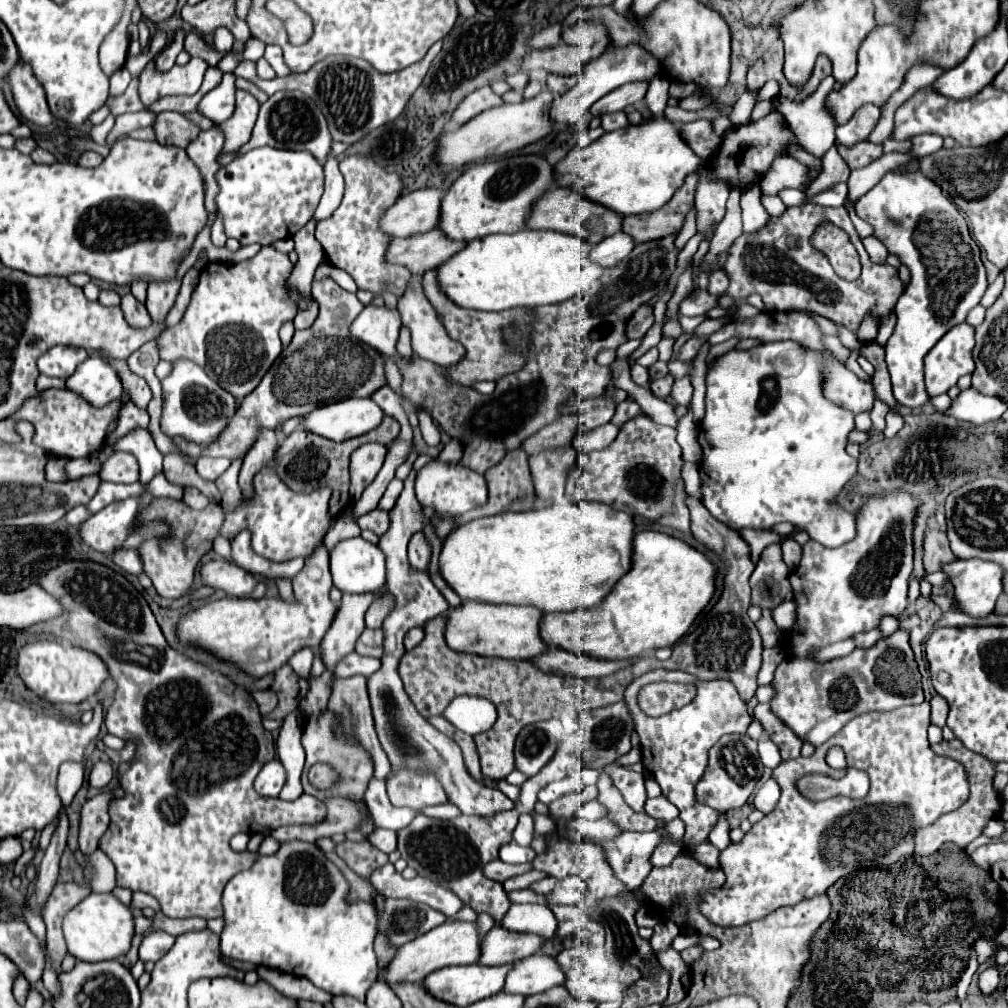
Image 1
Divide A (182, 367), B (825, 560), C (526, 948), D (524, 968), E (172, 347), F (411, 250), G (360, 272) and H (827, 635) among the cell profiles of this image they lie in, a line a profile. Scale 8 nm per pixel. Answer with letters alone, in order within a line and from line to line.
A
B H
C
D
E
F
G

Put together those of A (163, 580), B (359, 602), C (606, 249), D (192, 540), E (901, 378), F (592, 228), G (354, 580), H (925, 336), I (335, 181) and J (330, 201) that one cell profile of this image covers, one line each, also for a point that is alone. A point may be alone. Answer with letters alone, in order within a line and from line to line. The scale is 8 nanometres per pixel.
A D
B
C
E H
F
G
I J

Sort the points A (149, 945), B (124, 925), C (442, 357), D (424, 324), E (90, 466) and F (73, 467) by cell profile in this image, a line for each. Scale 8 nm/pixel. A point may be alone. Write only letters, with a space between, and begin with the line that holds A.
A
B
C D
E F

